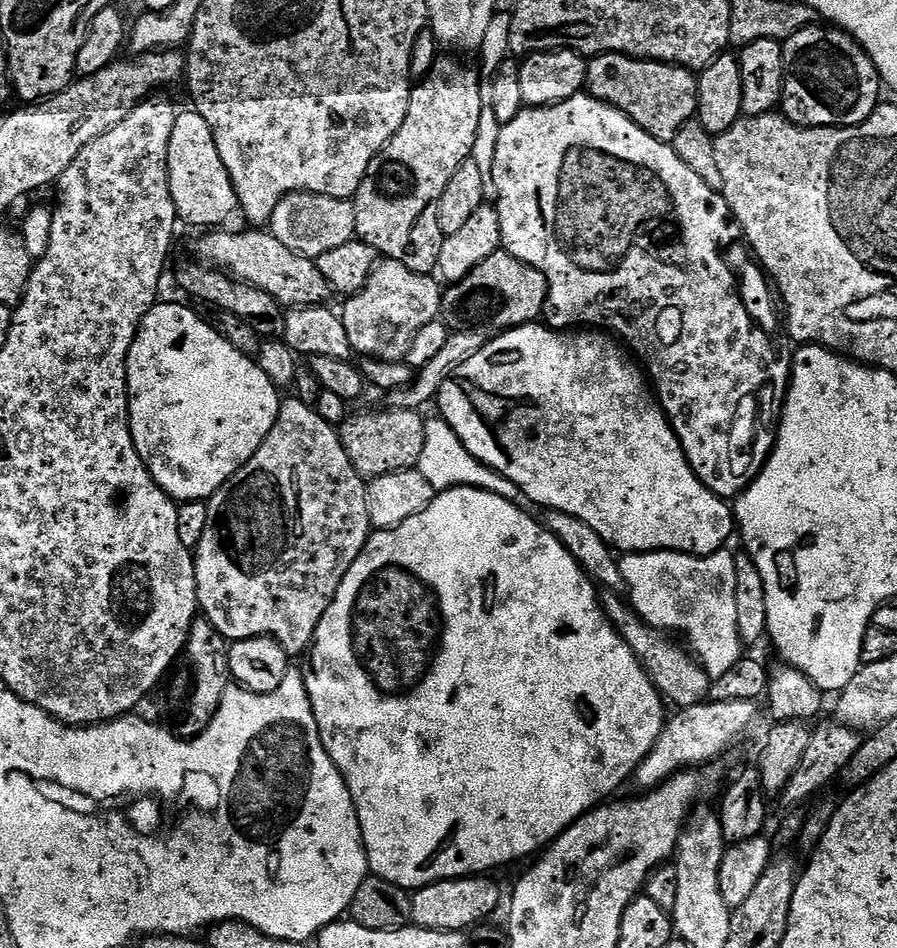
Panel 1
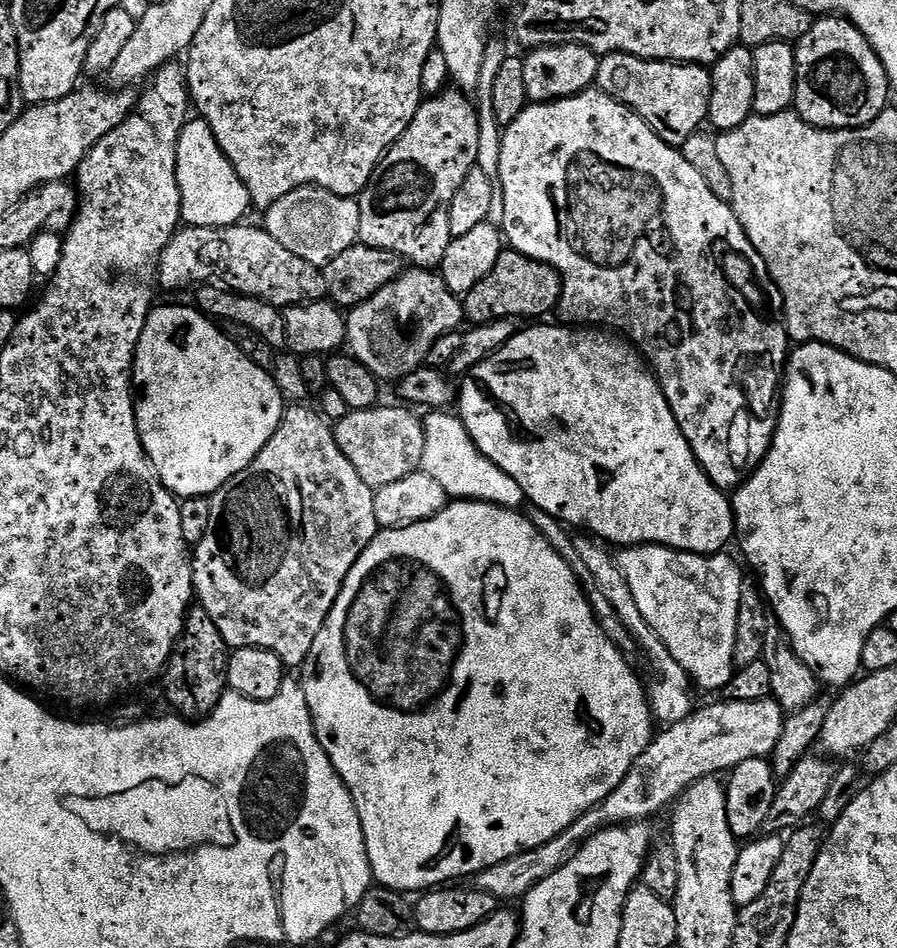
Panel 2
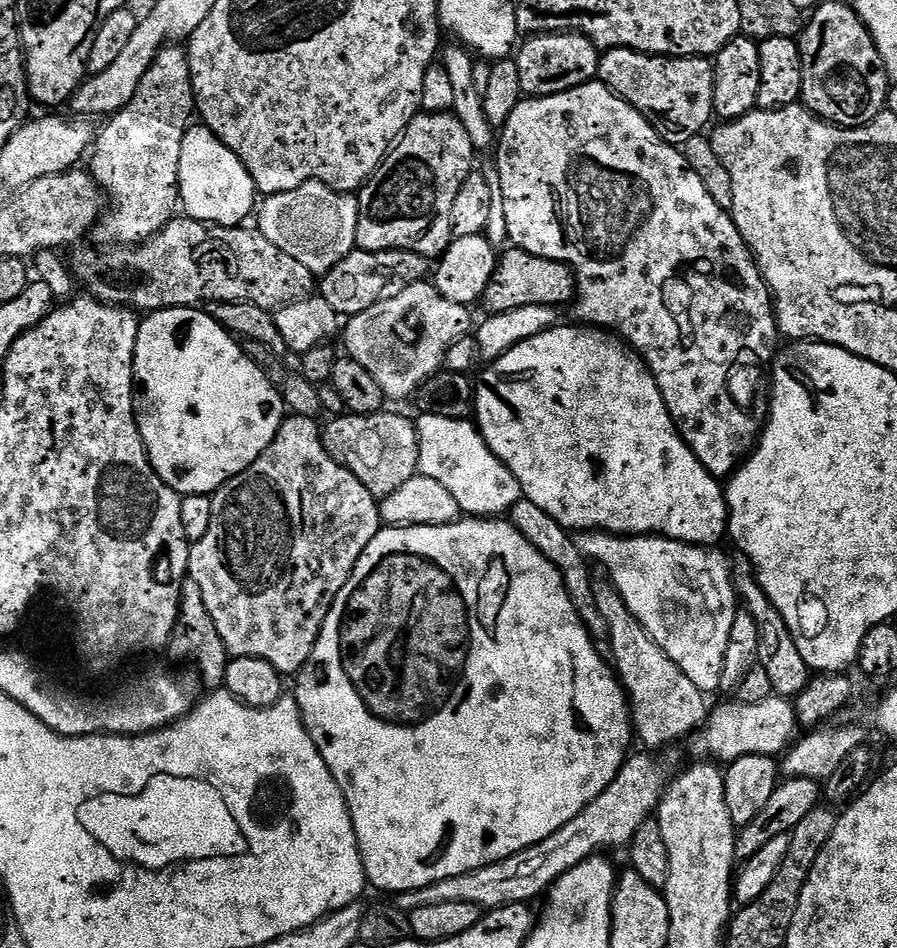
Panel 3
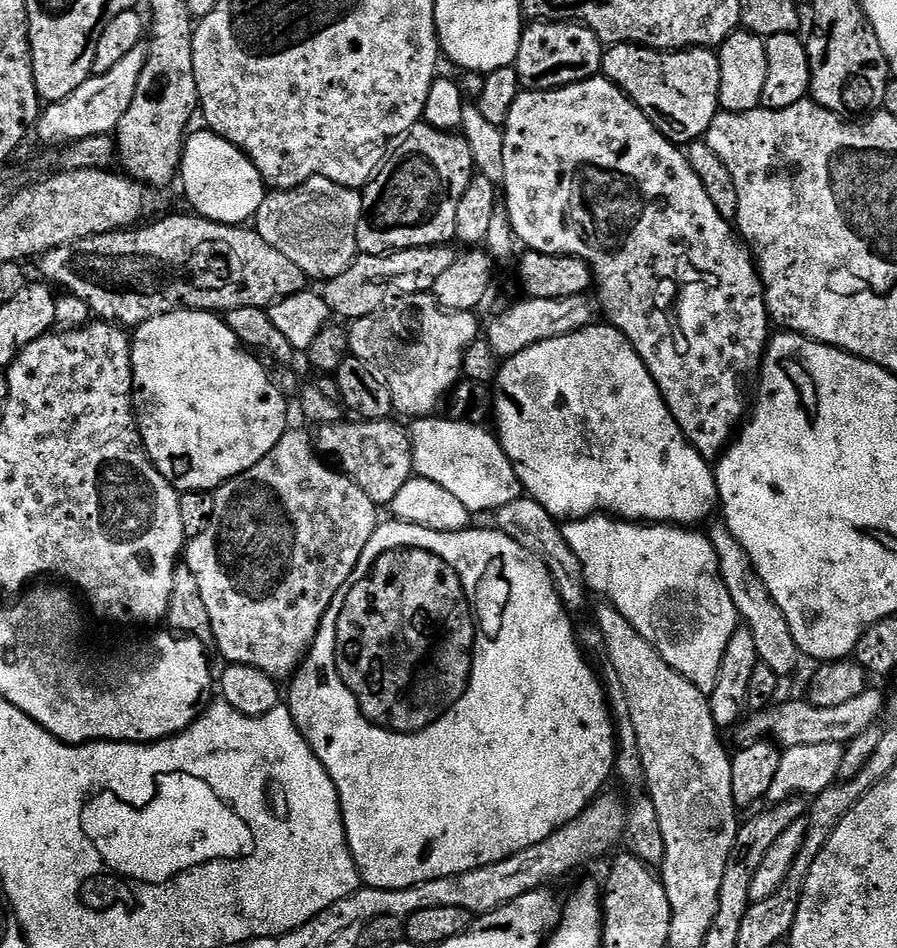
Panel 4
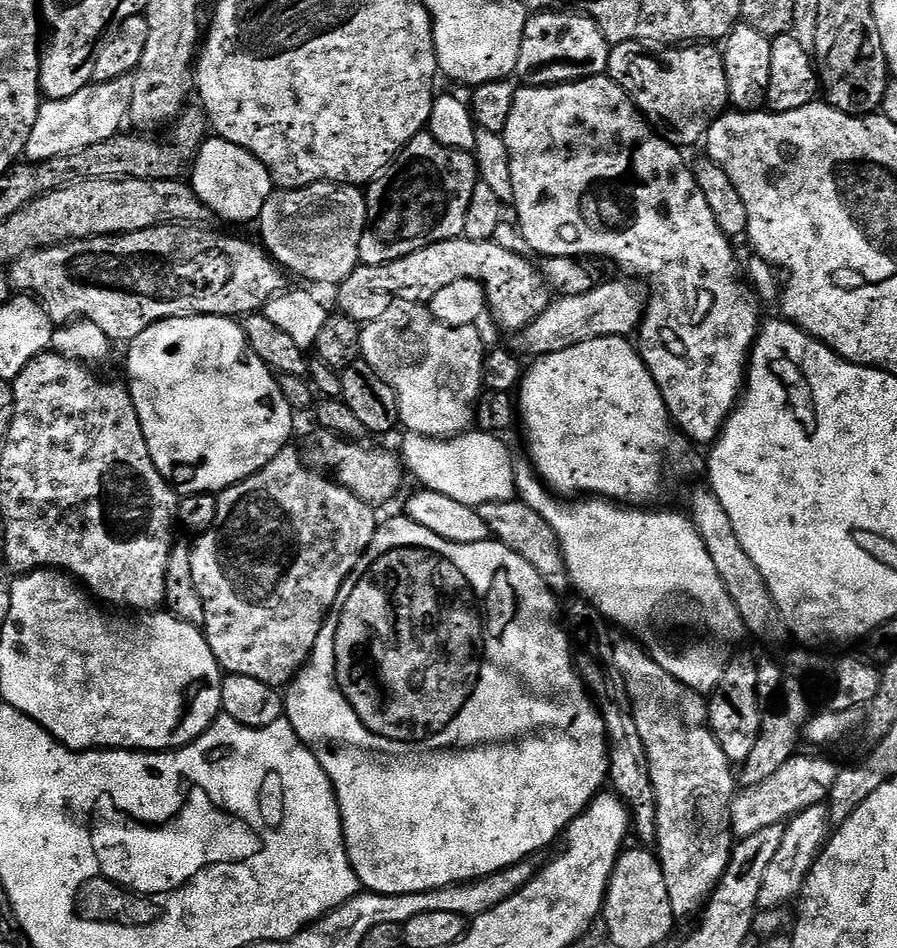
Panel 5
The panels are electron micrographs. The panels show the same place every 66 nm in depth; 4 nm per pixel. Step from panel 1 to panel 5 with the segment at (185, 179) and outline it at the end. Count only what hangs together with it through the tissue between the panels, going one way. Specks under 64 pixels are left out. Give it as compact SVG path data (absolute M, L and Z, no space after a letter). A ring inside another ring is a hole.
M209 138L198 150L195 160L190 165L190 183L194 194L213 217L221 216L232 224L248 224L259 221L260 211L265 202L274 195L272 176L242 146L234 146L234 142L226 142L219 138Z

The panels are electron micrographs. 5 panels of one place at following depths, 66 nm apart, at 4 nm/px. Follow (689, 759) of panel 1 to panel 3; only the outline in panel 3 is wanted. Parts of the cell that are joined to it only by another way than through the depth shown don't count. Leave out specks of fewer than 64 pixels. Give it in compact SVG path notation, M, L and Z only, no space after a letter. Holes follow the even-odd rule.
M774 694L753 704L731 703L724 704L721 708L713 707L708 713L708 719L704 721L704 727L695 733L691 744L693 743L693 750L700 755L697 757L707 758L712 762L724 760L725 765L747 756L776 758L787 753L790 745L797 739L796 705L789 697ZM629 755L614 782L610 782L610 786L606 786L606 790L602 790L602 794L598 794L578 818L570 818L570 822L566 822L562 830L550 834L550 838L542 838L542 842L518 854L510 854L510 858L502 858L502 862L454 878L442 878L442 882L434 882L413 892L399 893L394 900L396 907L409 913L418 906L434 906L437 902L470 902L481 910L491 910L539 901L552 883L566 874L566 870L574 870L574 866L586 862L591 856L607 853L607 848L623 849L631 844L637 830L659 809L670 776L664 773L664 764L656 757L659 755L644 755L648 756Z

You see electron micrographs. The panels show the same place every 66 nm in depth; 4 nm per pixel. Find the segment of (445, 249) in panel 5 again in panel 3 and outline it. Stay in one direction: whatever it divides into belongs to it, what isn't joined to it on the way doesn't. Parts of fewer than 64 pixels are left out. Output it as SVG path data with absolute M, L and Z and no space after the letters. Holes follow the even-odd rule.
M395 248L389 252L362 252L354 250L338 266L334 266L318 280L318 295L330 306L334 306L337 316L347 318L362 314L362 310L370 310L376 301L381 299L393 286L403 286L409 282L420 282L430 272L428 260L419 256L416 250ZM397 283L397 284L396 284ZM391 284L396 284L392 285ZM389 287L389 288L388 288ZM388 288L388 289L387 289Z

